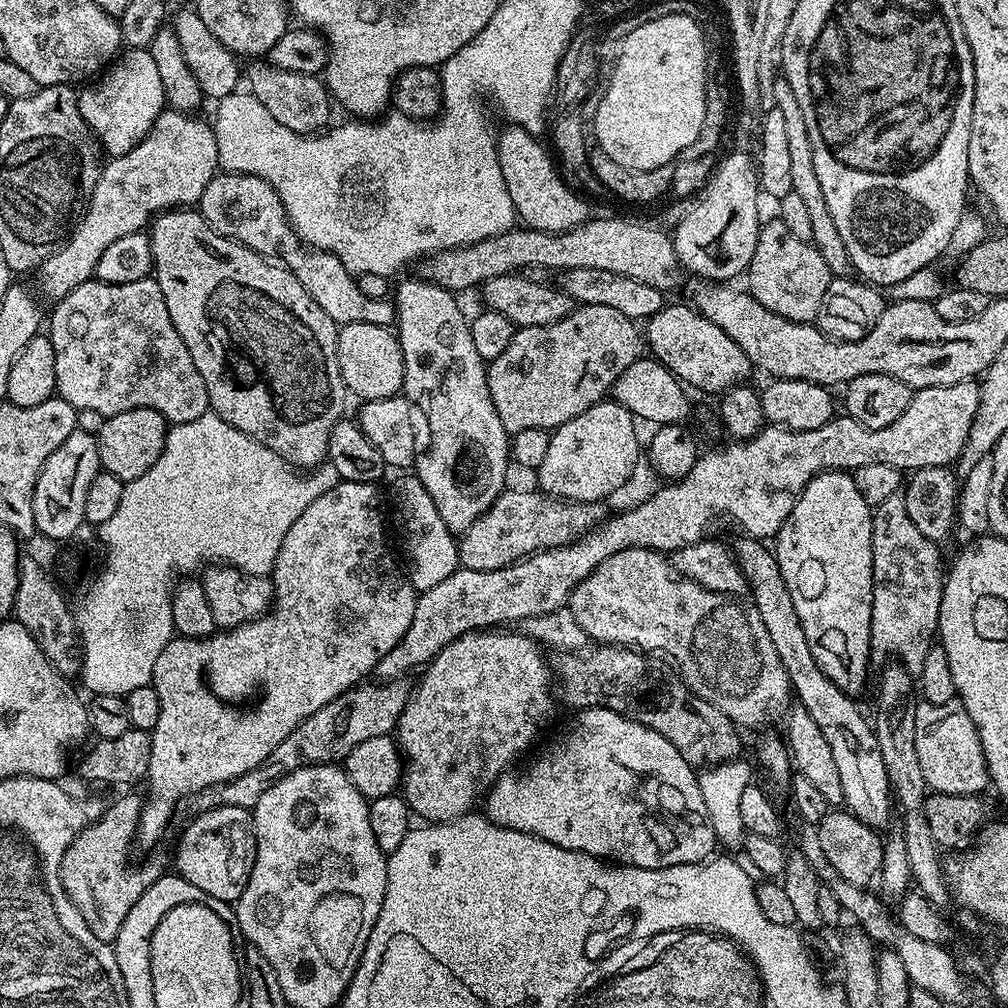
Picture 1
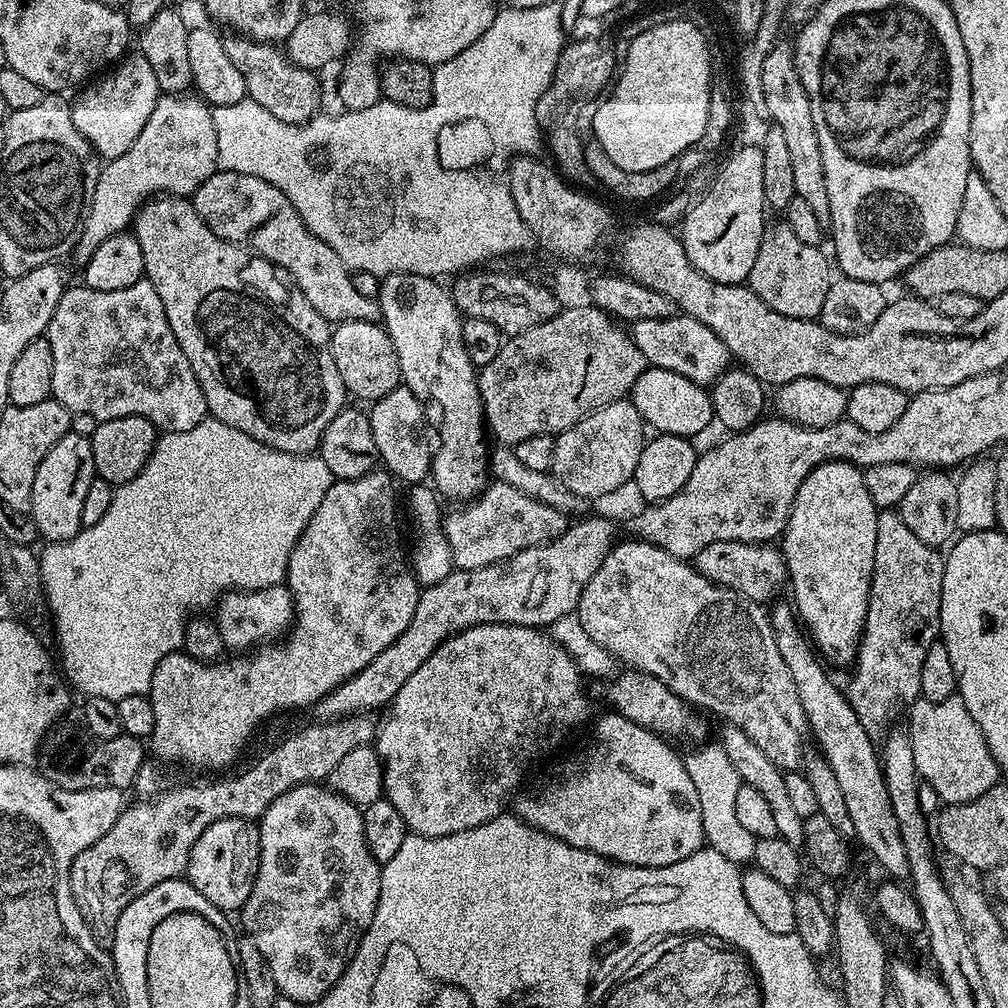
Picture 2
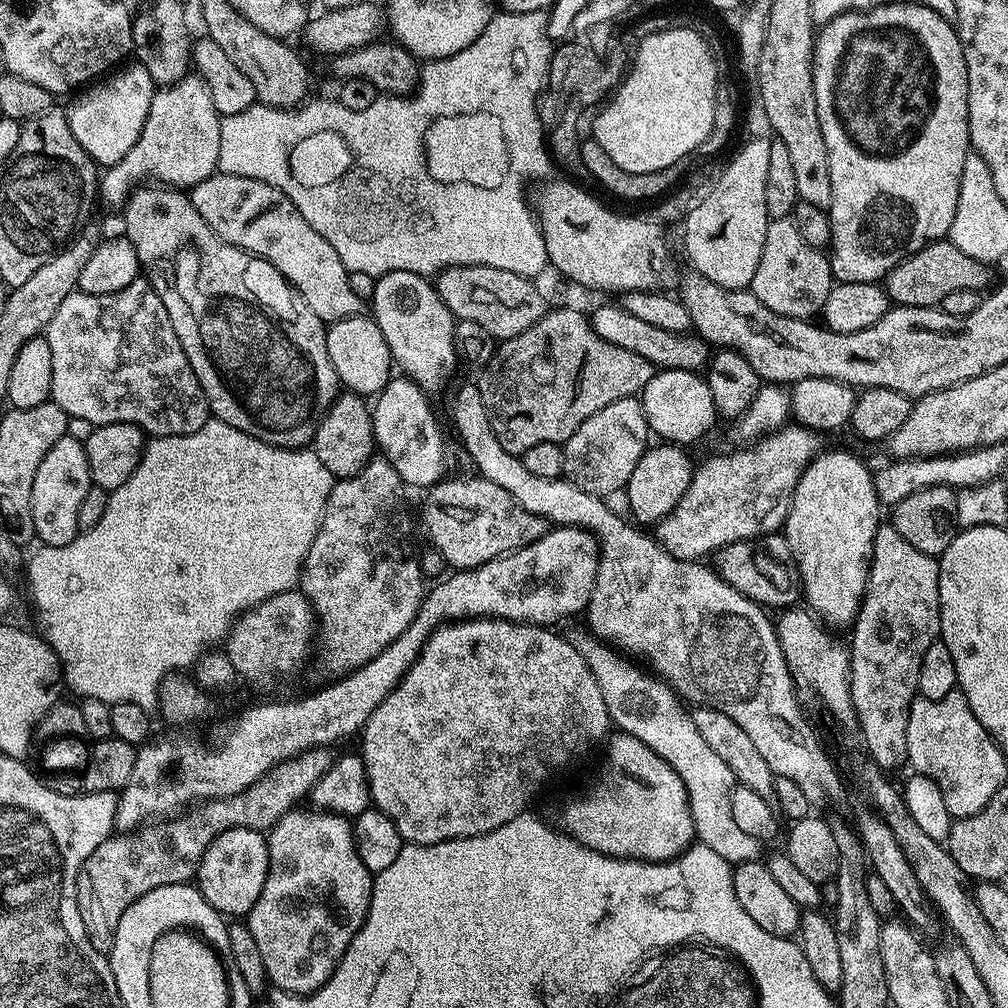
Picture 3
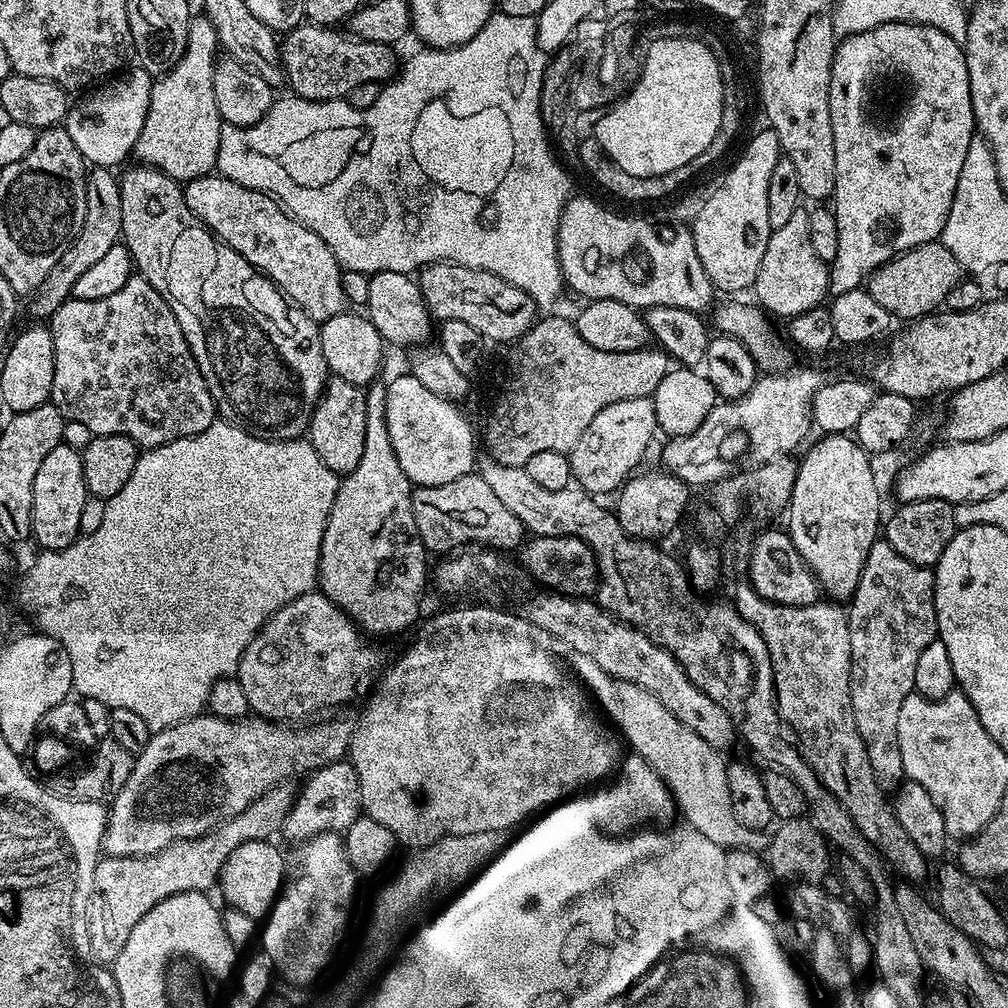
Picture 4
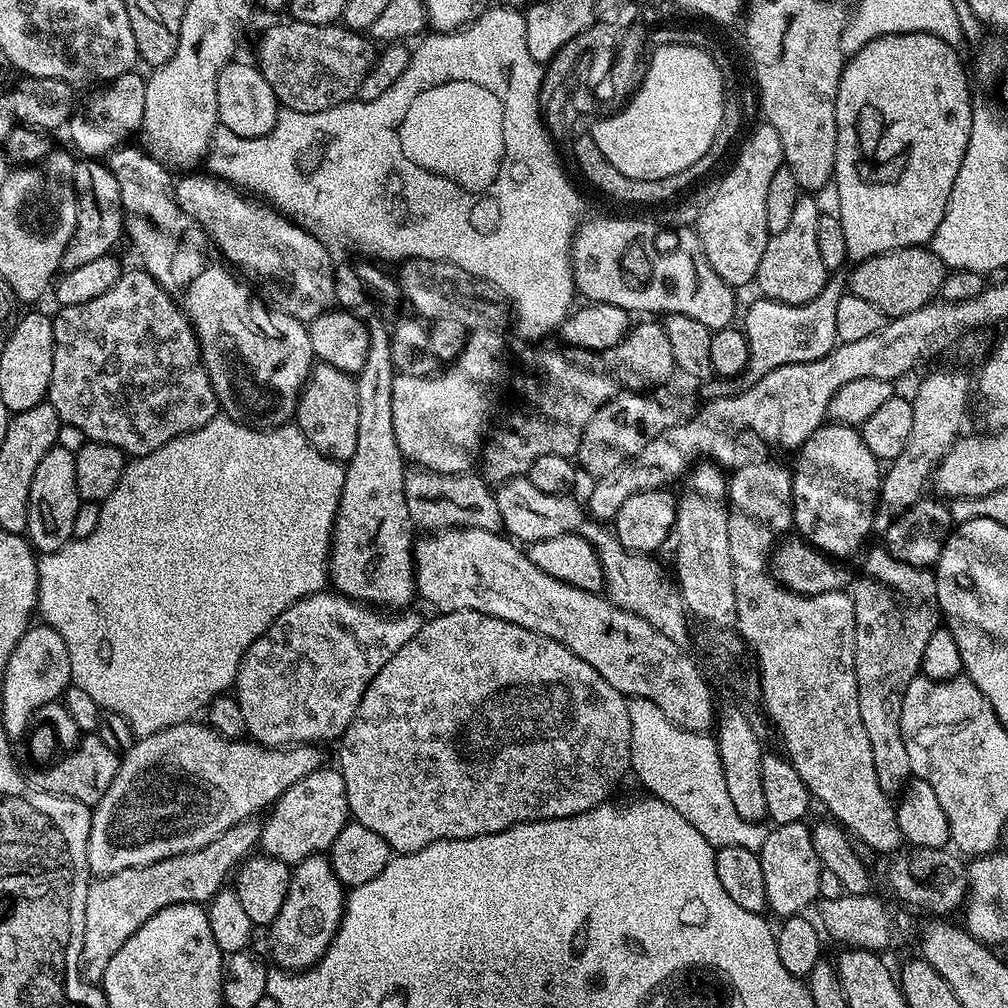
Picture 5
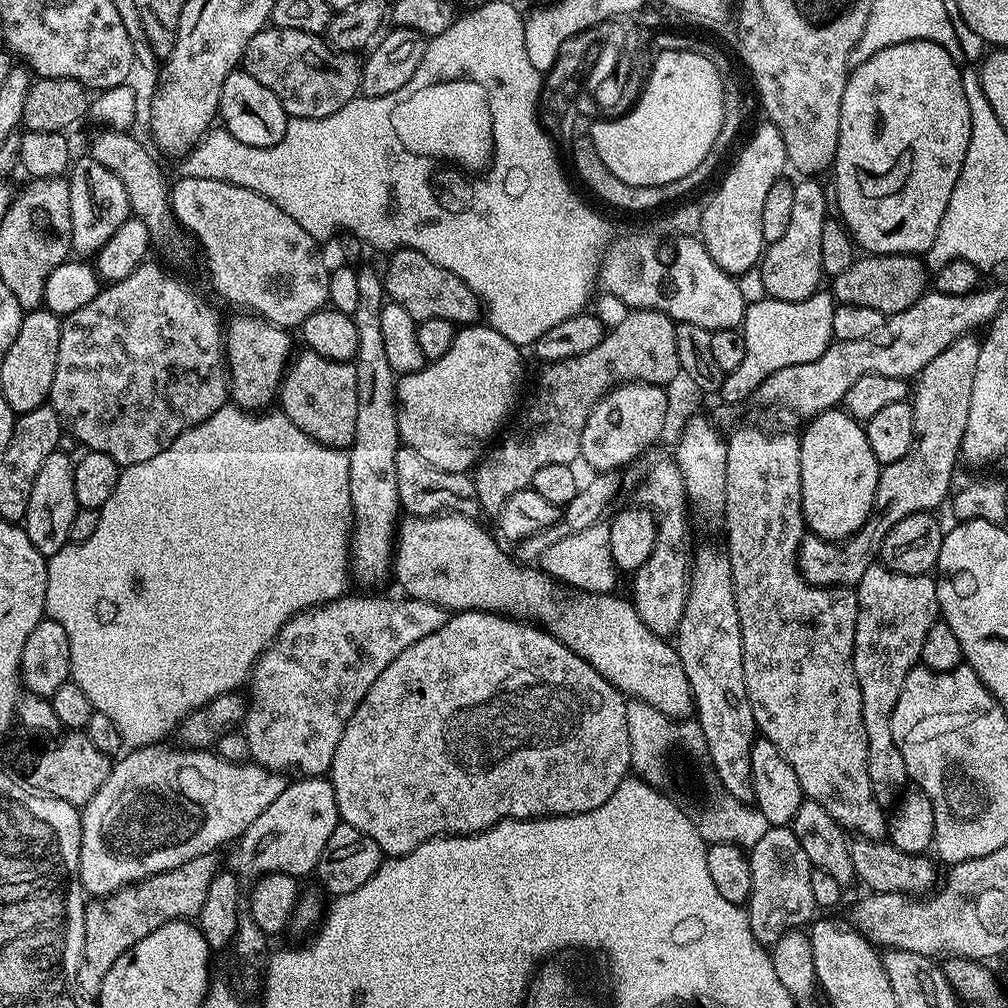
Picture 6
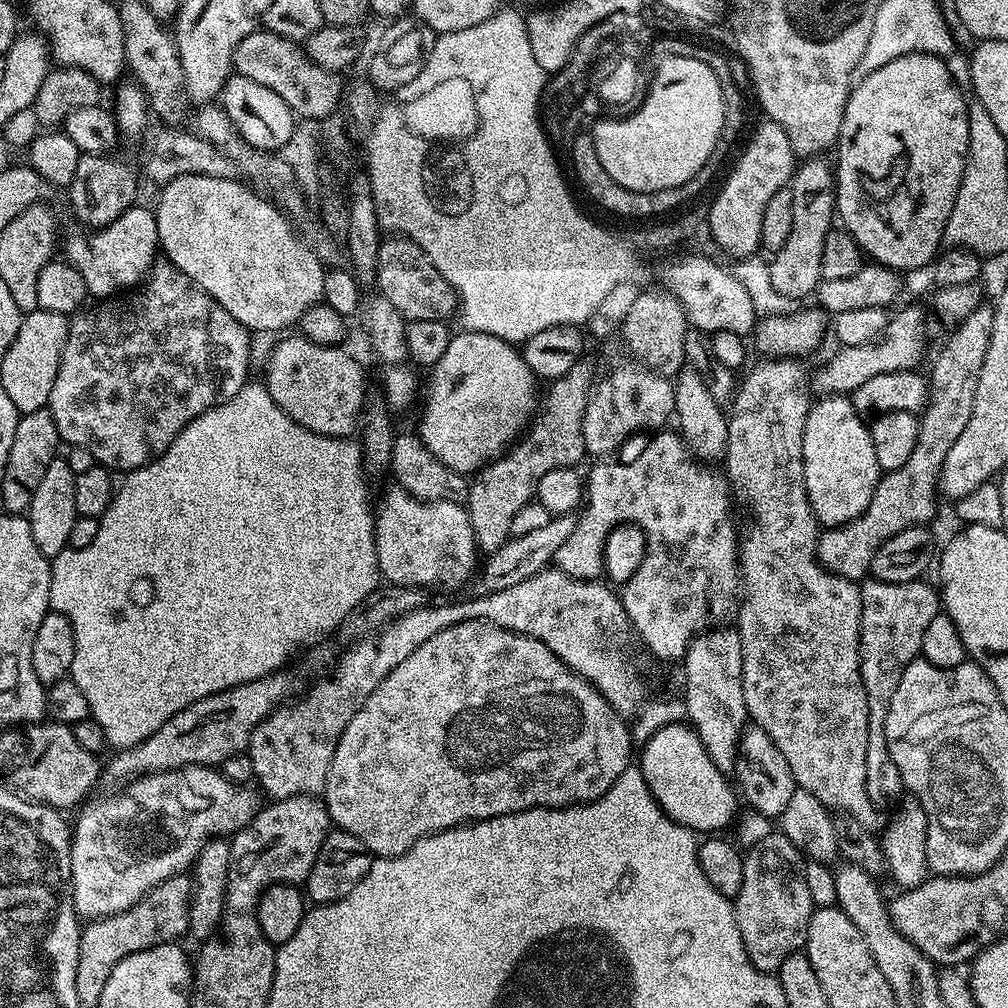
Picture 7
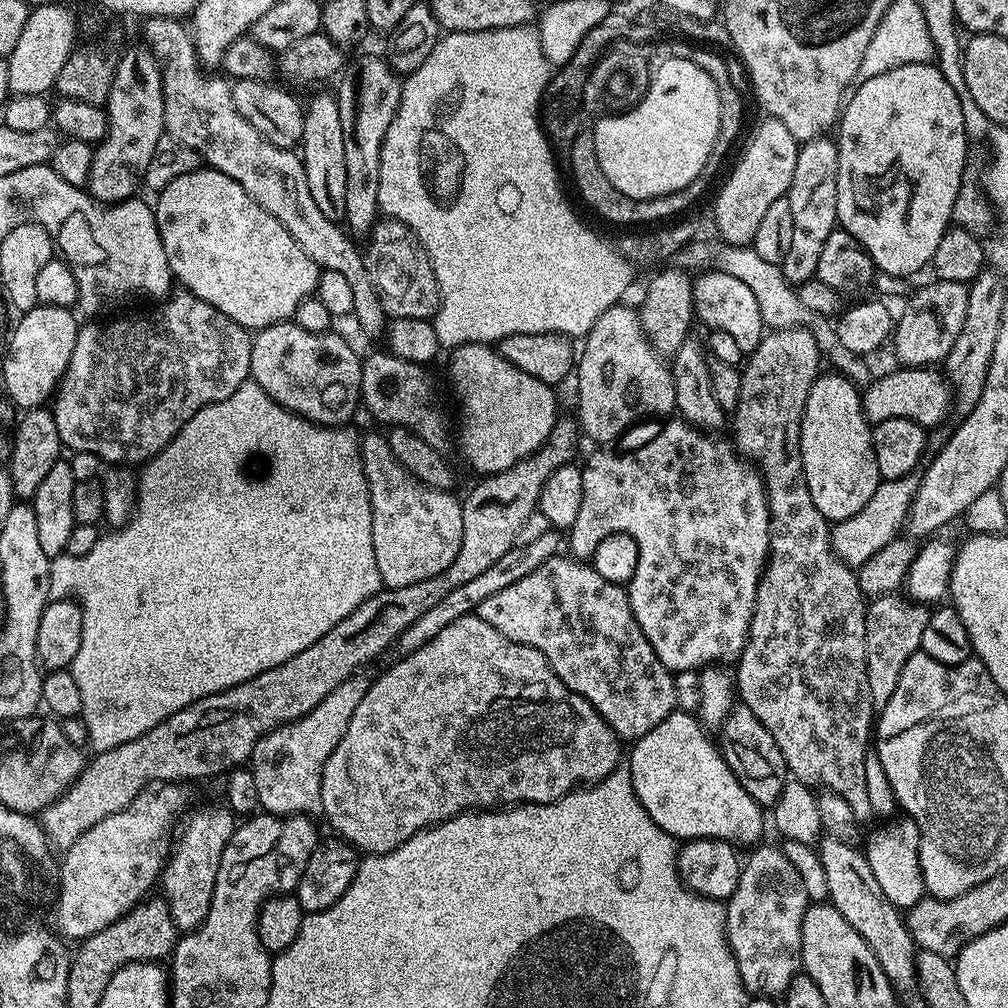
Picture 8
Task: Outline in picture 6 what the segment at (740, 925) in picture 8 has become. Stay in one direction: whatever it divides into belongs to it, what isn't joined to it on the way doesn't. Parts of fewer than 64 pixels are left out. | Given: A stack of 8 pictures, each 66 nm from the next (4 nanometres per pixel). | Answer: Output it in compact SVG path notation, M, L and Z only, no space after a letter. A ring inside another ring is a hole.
M788 826L771 827L766 830L766 834L759 839L758 844L748 852L748 861L750 894L746 911L750 930L758 943L773 946L782 938L784 932L803 929L813 919L812 910L814 911L815 905L811 893L813 866L810 858L806 858L806 850L802 850L798 838L794 838L792 829Z

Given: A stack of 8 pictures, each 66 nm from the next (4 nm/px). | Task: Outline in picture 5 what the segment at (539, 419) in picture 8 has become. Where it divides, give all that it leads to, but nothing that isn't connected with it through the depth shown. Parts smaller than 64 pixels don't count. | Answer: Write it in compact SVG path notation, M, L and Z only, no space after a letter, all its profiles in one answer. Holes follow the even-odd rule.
M477 328L469 331L468 344L458 354L456 360L451 361L443 370L437 371L435 376L402 376L397 374L394 378L394 394L390 394L390 410L394 410L394 438L398 438L398 450L402 453L409 465L425 469L429 472L441 472L442 474L454 474L455 472L468 472L471 464L481 459L482 445L486 440L484 423L492 412L492 391L496 383L504 376L504 340L499 331L490 328Z

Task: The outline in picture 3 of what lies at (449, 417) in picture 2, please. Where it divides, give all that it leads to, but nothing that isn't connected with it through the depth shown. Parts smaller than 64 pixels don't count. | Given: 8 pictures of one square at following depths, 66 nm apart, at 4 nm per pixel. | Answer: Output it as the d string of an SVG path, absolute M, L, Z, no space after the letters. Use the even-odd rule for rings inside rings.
M394 270L376 277L370 315L382 330L386 346L390 346L395 367L419 388L435 394L451 378L452 371L458 365L454 346L457 319L442 298L438 298L435 283L427 275L410 270Z

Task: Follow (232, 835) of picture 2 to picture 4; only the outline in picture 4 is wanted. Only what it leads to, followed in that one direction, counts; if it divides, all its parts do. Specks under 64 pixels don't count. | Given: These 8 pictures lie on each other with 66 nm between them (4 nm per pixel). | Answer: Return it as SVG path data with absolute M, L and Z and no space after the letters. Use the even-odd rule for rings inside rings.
M251 840L242 842L240 846L234 846L234 850L226 858L220 870L218 879L218 889L220 888L221 894L224 895L223 903L234 910L242 910L242 914L250 914L250 918L257 922L263 921L268 915L285 881L286 856L283 851L280 853L274 845L272 840Z

